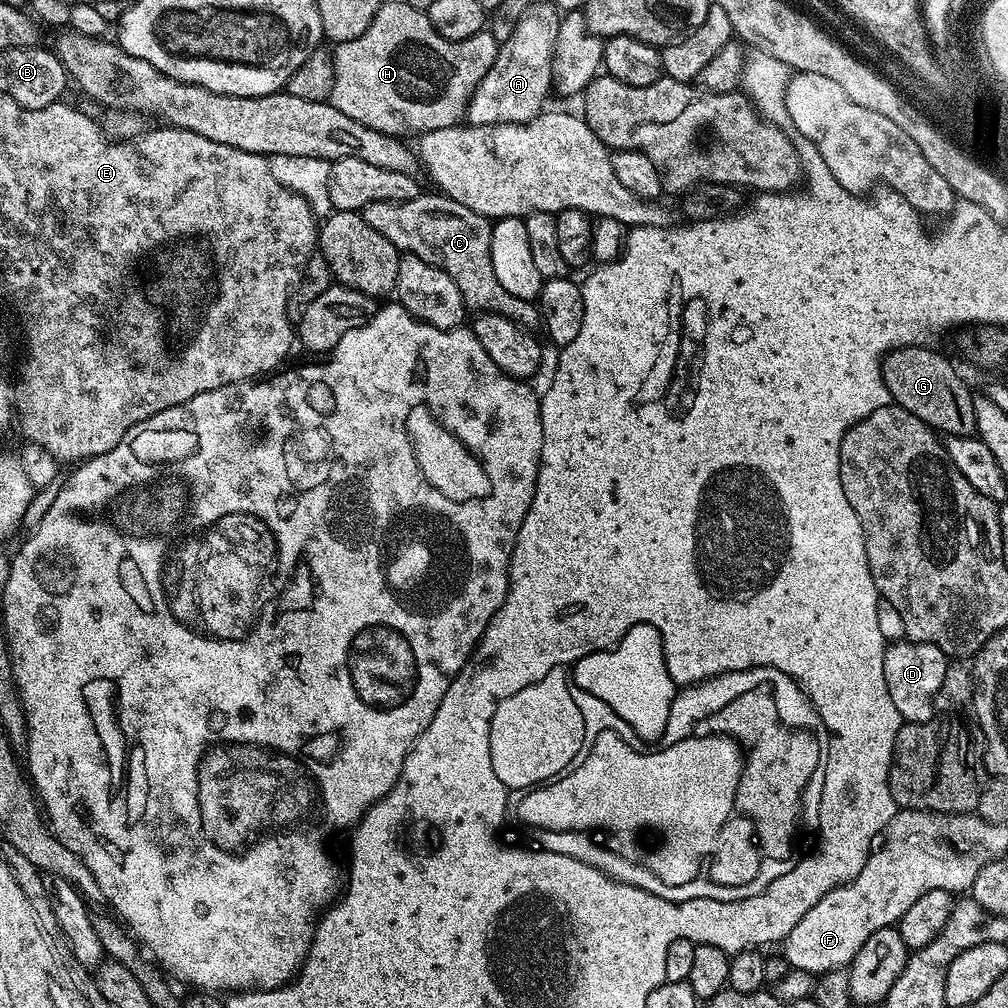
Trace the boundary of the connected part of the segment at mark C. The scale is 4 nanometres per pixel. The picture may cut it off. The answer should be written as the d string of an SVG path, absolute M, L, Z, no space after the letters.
M421 194L401 204L370 202L363 208L362 215L370 227L378 230L378 234L401 253L422 258L450 274L454 286L458 286L458 294L462 294L465 309L473 313L497 312L515 324L535 329L538 324L537 305L531 300L514 298L514 294L508 293L494 274L494 262L490 258L493 221L470 210L470 206L462 206L462 202L454 202L443 194L435 195Z

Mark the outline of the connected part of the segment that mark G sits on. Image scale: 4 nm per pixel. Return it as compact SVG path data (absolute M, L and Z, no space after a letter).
M922 344L904 345L888 352L881 360L881 368L889 399L908 413L914 414L933 431L947 436L971 436L976 432L975 395L972 396L959 372L944 355L922 347Z

